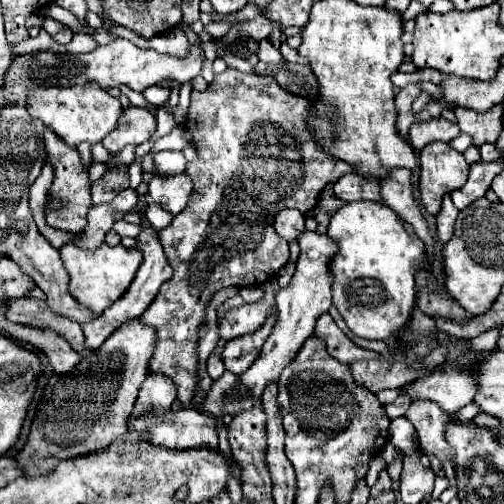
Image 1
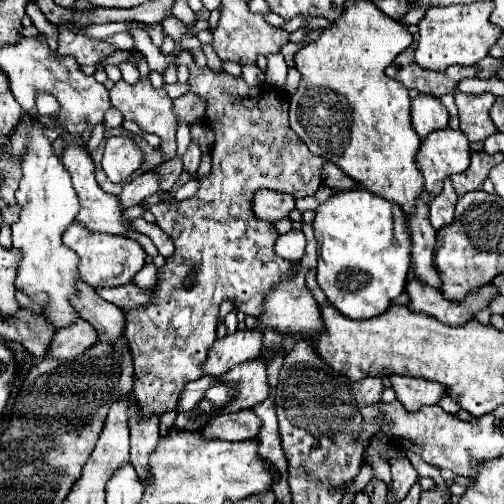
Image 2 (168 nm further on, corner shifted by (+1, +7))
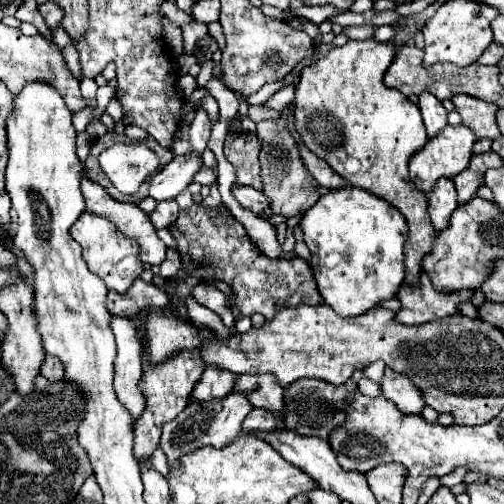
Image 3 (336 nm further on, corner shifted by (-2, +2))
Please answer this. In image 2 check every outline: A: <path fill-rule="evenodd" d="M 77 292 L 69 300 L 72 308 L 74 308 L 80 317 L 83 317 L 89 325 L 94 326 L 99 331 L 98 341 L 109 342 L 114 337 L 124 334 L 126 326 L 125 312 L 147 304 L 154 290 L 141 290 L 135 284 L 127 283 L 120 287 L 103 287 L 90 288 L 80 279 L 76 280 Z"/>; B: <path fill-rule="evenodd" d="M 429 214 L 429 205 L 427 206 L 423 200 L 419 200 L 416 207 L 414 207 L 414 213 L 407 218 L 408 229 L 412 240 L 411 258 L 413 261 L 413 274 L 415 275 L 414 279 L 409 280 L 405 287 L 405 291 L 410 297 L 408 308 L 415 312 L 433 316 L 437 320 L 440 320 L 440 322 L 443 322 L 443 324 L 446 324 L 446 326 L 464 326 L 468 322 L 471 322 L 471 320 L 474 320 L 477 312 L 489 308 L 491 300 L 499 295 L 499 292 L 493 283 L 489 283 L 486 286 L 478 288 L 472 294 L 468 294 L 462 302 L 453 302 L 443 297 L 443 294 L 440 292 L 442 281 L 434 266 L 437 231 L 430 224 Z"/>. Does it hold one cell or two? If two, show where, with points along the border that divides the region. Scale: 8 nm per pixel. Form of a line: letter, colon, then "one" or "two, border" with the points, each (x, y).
A: two, border (96, 289), (104, 299), (115, 303), (124, 312)
B: two, border (414, 279), (416, 278), (440, 290)

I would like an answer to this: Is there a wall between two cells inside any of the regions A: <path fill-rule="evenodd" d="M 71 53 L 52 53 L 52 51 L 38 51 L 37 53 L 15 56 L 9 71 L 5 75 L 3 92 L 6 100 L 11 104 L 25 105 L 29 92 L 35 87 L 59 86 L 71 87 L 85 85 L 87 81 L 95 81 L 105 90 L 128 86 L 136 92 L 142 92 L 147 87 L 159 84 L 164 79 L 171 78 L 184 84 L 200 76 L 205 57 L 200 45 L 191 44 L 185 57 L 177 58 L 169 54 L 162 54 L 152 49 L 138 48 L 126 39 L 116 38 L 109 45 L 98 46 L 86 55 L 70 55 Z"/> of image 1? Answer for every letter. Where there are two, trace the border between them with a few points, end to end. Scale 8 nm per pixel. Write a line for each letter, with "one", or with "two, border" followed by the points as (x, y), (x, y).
A: one

